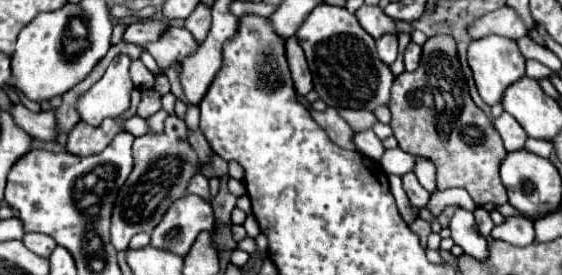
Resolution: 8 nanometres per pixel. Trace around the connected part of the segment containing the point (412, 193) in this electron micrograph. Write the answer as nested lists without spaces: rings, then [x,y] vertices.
[[[407,172],[407,174],[403,176],[403,190],[407,192],[407,198],[409,198],[409,202],[411,202],[413,206],[417,206],[417,208],[425,208],[425,206],[427,206],[427,202],[429,202],[429,192],[417,182],[417,178],[415,178],[413,172]]]

